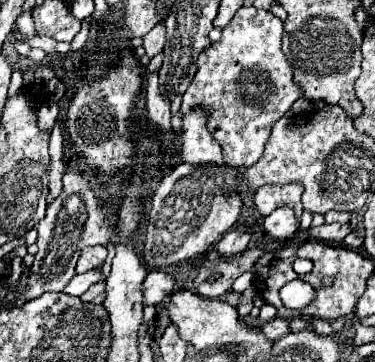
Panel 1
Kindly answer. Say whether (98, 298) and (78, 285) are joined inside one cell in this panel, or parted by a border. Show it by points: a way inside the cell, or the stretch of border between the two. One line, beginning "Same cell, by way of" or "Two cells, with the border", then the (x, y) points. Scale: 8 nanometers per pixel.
Two cells, with the border (80, 297), (82, 296), (82, 294), (84, 294), (84, 292), (88, 291), (88, 288), (92, 286), (92, 284), (97, 284), (98, 282), (105, 281)

